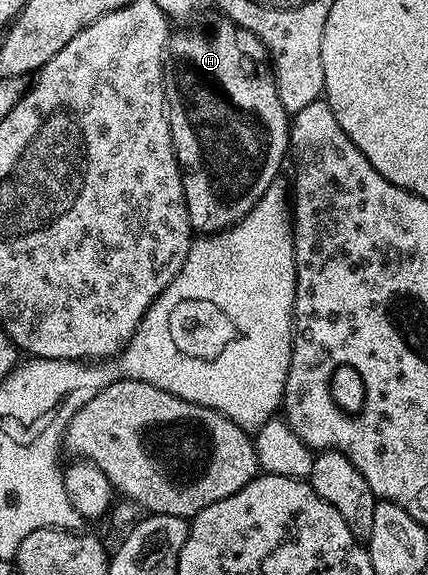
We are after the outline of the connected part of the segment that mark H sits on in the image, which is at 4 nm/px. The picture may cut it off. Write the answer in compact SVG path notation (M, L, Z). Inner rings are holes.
M222 16L216 17L216 22L212 24L211 30L183 30L187 28L179 28L179 30L170 35L167 44L167 56L163 64L163 91L165 92L165 102L167 104L167 119L169 120L169 128L171 129L171 139L173 140L173 148L175 149L175 155L179 161L179 170L183 173L183 191L185 192L185 204L187 205L187 211L189 212L189 220L191 221L192 231L198 232L200 235L204 234L220 234L222 230L228 230L230 226L236 226L236 224L243 219L243 217L249 213L257 204L257 200L261 200L261 196L270 186L276 185L277 179L275 178L279 174L279 165L282 164L283 158L288 157L289 154L289 115L287 109L281 104L281 96L277 96L277 88L275 87L275 75L273 73L273 67L268 59L267 50L261 44L261 40L257 35L249 32L245 28L241 28L236 22L231 21L230 18L224 18Z

